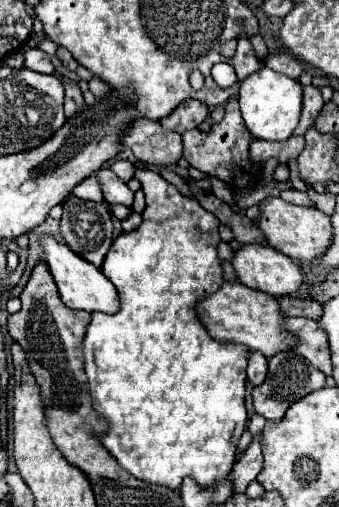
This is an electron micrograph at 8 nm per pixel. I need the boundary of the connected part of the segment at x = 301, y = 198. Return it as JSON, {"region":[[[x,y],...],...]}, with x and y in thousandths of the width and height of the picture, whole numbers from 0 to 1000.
{"region":[[[876,373],[829,377],[829,385],[823,385],[823,389],[829,389],[829,393],[841,393],[841,396],[853,396],[853,400],[864,400],[864,404],[900,404],[900,408],[912,408],[912,404],[917,404],[917,396],[912,396],[906,381],[888,381],[888,377],[876,377]]]}

